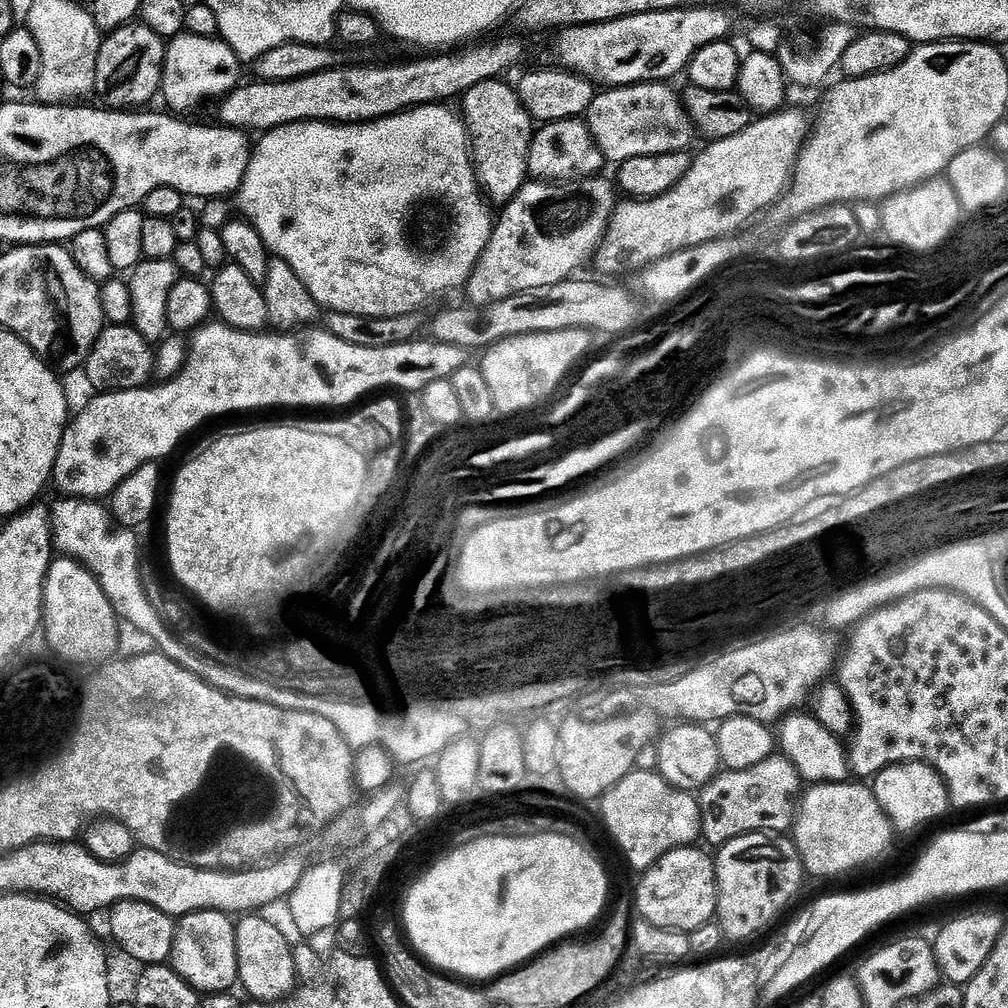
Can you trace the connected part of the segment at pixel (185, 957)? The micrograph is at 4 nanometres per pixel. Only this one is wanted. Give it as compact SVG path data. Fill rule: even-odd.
M192 912L179 921L176 937L171 937L172 971L201 994L224 994L238 980L236 925L231 915L222 912Z

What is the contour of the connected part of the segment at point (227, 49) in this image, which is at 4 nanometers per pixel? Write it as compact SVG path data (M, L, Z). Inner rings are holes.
M181 34L167 45L164 53L164 83L162 100L169 104L176 114L188 114L191 108L199 106L203 100L215 101L223 98L241 83L242 62L231 46L219 38L210 36L189 36Z

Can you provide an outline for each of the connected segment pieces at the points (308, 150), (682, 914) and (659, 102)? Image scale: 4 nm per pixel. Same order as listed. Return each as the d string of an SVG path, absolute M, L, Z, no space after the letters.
M443 103L438 104L422 104L419 108L409 108L407 112L399 112L397 116L387 116L381 120L369 120L367 124L363 125L362 130L332 130L336 132L300 132L304 130L273 130L271 132L263 133L259 137L260 145L255 145L254 151L251 153L248 161L248 168L244 172L244 180L240 184L238 191L238 198L240 198L240 208L242 211L243 219L248 223L255 226L258 230L258 234L262 236L262 242L266 242L269 253L277 260L285 260L290 266L290 270L294 270L294 274L298 274L298 278L302 278L302 282L306 286L306 290L310 290L310 294L320 304L321 309L328 312L345 312L346 314L358 314L359 316L369 316L370 318L390 318L391 316L401 316L407 312L415 312L421 307L420 303L423 302L427 296L432 296L435 292L440 292L443 288L454 288L459 283L460 285L465 281L472 272L473 268L464 268L464 264L454 264L454 262L446 262L446 256L450 254L448 260L452 260L452 254L454 254L454 244L450 244L452 240L452 228L454 228L454 212L448 204L448 188L452 186L450 182L452 180L464 180L464 182L471 182L474 179L474 168L470 163L470 141L467 131L464 126L464 121L459 115L456 116L451 112L451 107L445 106Z
M700 846L675 848L643 873L636 888L639 915L655 928L691 933L704 924L713 923L716 915L716 865Z
M653 82L650 84L630 84L627 86L612 86L600 90L593 95L592 104L586 113L586 127L589 137L602 150L605 161L618 166L630 158L642 158L666 152L683 152L691 149L694 129L682 105L678 92L672 89L668 82Z

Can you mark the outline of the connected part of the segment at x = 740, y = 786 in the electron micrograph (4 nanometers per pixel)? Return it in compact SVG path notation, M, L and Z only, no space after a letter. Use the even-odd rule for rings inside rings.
M773 754L758 762L758 766L741 772L721 771L698 792L703 839L719 846L746 832L787 833L795 825L801 796L802 781L798 770L783 754Z

